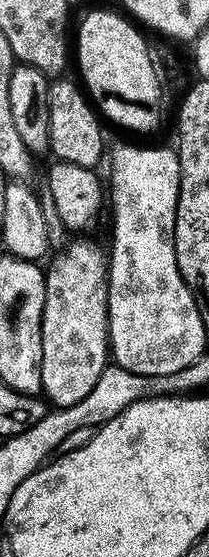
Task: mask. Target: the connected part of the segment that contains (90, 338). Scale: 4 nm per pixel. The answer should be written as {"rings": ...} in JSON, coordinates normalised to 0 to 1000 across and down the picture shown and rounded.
{"rings":[[[407,424],[335,438],[316,449],[249,458],[254,472],[215,485],[215,544],[206,546],[206,582],[196,583],[196,697],[273,732],[378,725],[397,711],[474,682],[502,666],[531,636],[522,618],[522,479],[507,454]]]}

